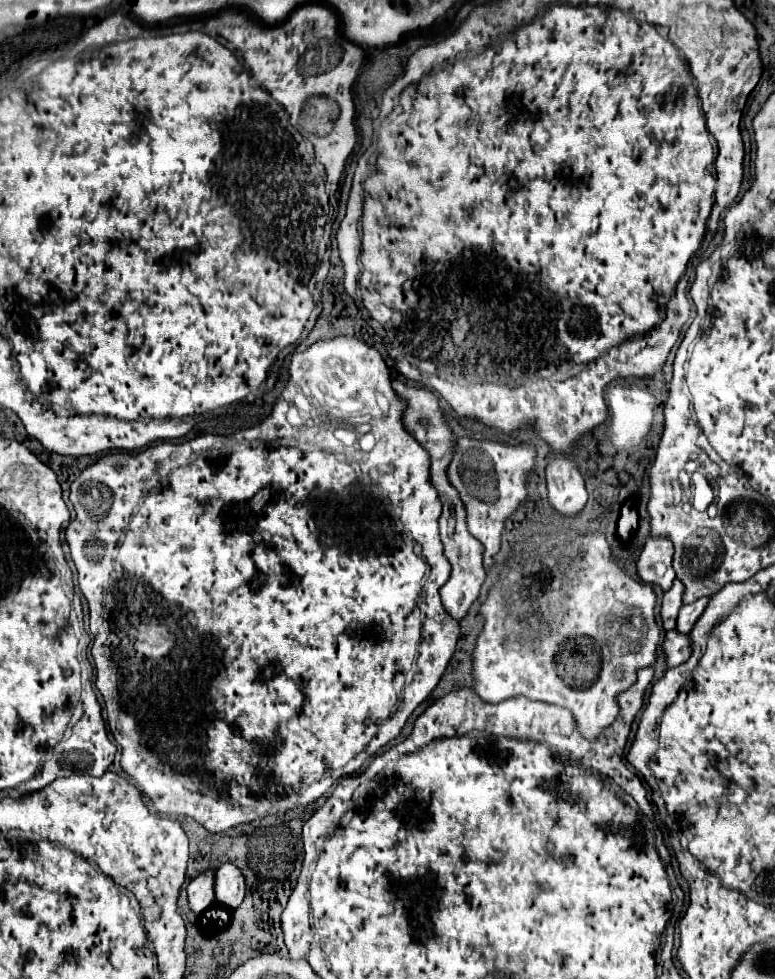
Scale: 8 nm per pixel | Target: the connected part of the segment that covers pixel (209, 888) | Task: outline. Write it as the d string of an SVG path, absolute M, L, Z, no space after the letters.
M205 872L197 878L193 878L187 886L187 900L189 900L189 908L193 914L201 914L205 912L213 902L213 872Z

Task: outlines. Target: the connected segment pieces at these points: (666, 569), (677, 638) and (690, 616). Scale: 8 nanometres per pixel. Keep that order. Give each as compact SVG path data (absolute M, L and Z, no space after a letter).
M649 538L637 558L637 574L645 584L657 584L663 592L673 586L673 546L667 538Z
M677 630L667 632L665 642L663 642L663 652L665 652L665 664L667 664L667 668L683 664L689 658L689 654L691 654L689 638L685 634L679 634Z
M703 598L703 600L697 600L693 604L687 604L679 610L679 618L677 618L677 630L679 632L685 632L689 634L689 630L693 628L693 624L697 622L697 618L701 616L701 612L705 610L709 598Z

